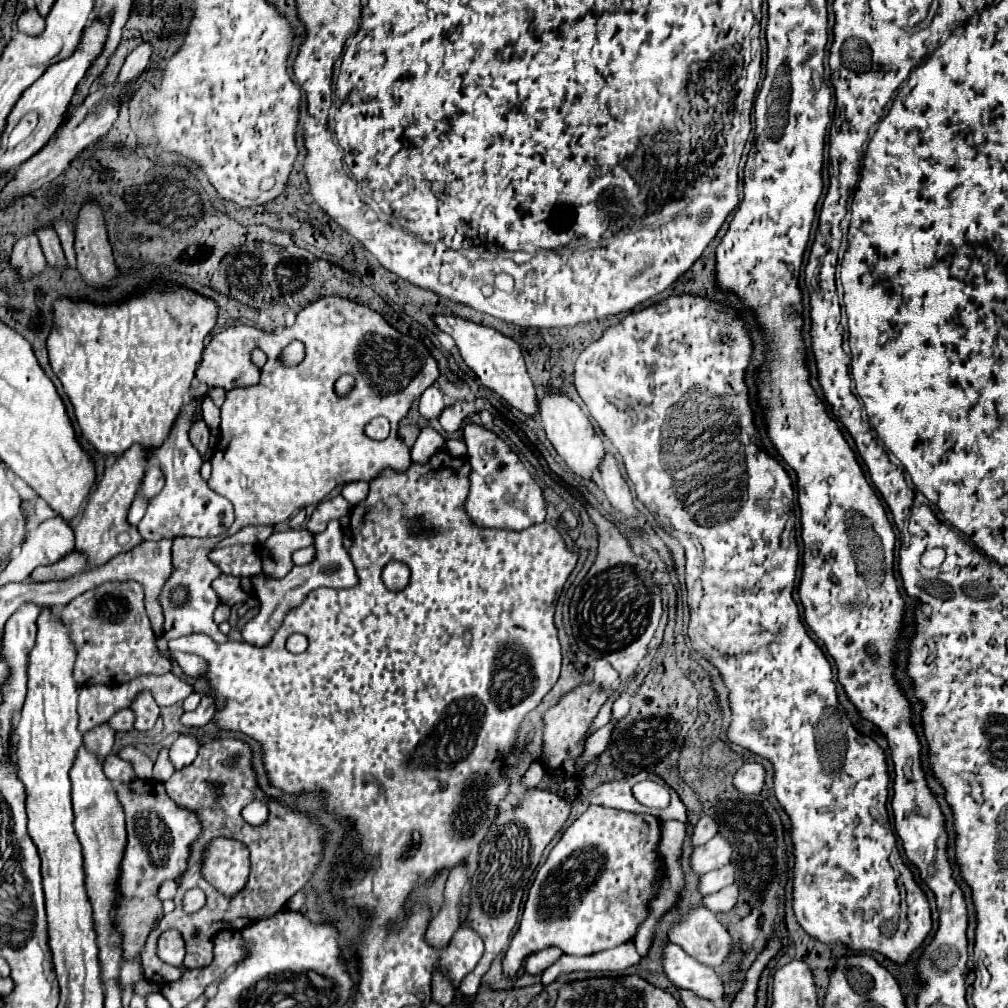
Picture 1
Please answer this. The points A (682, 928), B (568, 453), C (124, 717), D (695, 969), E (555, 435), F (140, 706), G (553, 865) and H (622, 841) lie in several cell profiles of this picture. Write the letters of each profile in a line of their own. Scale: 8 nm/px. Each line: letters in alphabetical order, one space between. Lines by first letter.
A
B E
C
D
F
G H

